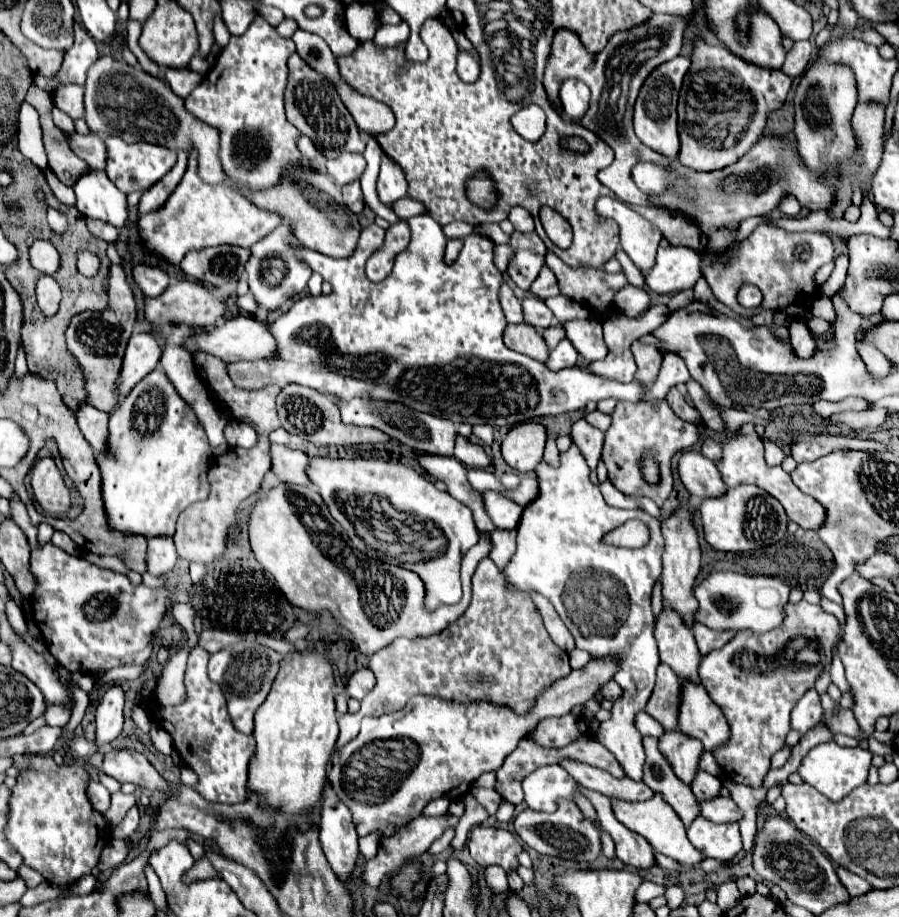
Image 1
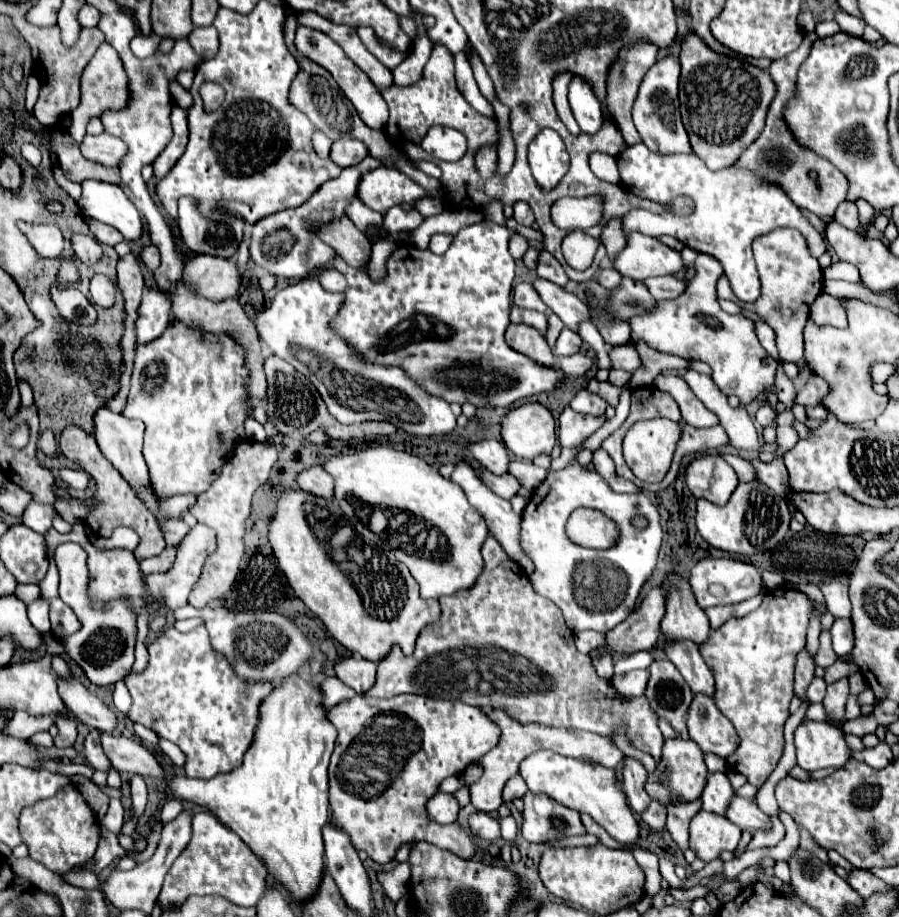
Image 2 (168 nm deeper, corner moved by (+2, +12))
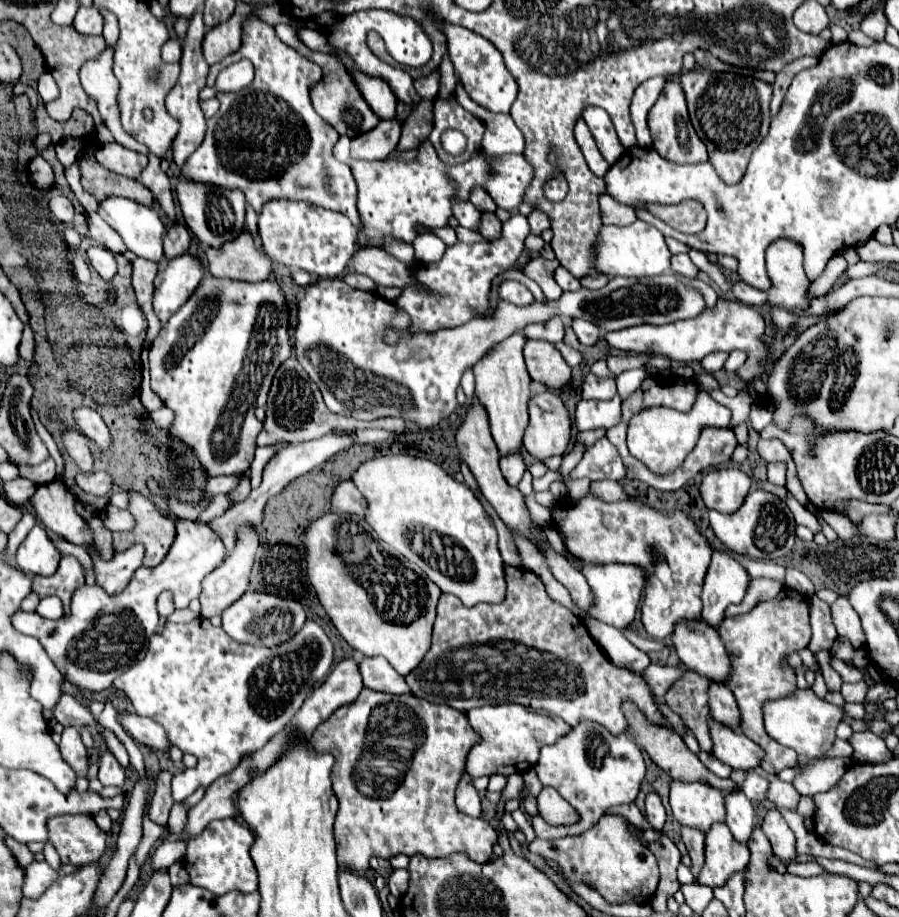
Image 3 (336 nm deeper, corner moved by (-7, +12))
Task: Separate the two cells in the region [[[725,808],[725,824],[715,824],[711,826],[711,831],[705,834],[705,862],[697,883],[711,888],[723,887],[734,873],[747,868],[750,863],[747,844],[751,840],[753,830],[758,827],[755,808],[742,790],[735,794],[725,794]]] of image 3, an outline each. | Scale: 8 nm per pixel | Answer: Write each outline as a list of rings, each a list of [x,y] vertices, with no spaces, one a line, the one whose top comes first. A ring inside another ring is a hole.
[[[742,790],[735,794],[725,794],[726,820],[733,839],[749,844],[753,830],[758,827],[755,808]]]
[[[715,824],[705,834],[705,862],[698,882],[711,888],[723,887],[728,879],[747,868],[750,850],[733,839],[726,824]]]

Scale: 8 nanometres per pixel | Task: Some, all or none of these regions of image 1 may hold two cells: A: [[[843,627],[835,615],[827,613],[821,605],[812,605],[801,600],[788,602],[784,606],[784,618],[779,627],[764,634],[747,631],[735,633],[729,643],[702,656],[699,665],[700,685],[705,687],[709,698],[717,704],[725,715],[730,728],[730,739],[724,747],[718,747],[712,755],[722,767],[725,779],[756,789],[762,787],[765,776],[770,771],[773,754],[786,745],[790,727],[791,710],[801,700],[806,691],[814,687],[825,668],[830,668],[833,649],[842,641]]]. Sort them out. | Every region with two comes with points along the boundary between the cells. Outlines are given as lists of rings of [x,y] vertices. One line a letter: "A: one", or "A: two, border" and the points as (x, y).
A: one

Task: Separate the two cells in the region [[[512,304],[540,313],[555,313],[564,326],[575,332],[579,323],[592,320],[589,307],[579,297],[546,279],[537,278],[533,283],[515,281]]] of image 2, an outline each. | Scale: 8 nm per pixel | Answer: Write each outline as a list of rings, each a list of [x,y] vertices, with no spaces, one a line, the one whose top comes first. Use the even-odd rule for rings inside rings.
[[[537,278],[532,285],[538,291],[549,312],[557,314],[564,326],[571,331],[577,332],[579,323],[592,320],[589,307],[575,294],[567,292],[564,287],[540,278]]]
[[[522,280],[515,281],[512,288],[512,304],[523,309],[539,311],[540,313],[549,313],[547,306],[543,303],[539,293],[535,290],[532,283]]]

